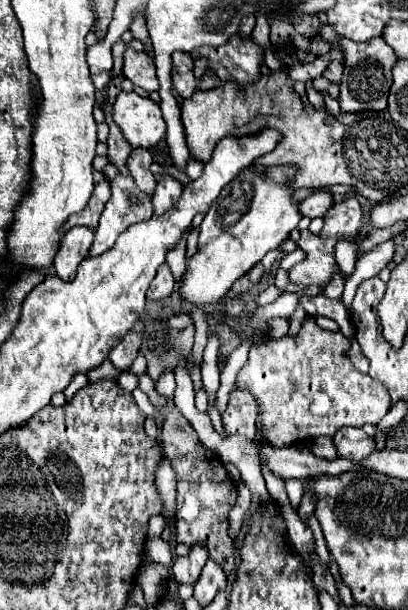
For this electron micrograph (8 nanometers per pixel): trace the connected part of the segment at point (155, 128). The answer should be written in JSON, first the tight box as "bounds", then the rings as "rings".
{"bounds":[114,92,166,148],"rings":[[[120,92],[114,102],[114,122],[134,148],[154,148],[166,136],[162,110],[148,96]]]}

